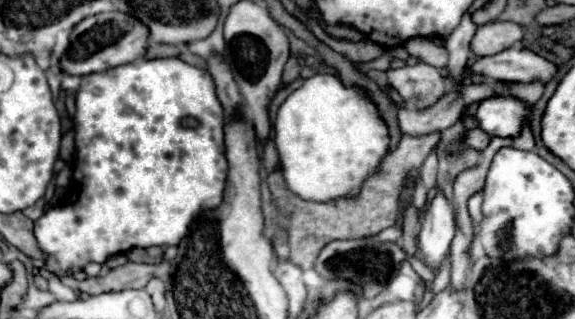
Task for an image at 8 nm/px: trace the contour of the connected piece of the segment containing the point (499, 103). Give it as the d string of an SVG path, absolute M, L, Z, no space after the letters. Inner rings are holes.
M495 96L481 102L475 118L491 136L519 136L523 122L531 116L531 106L511 96Z

